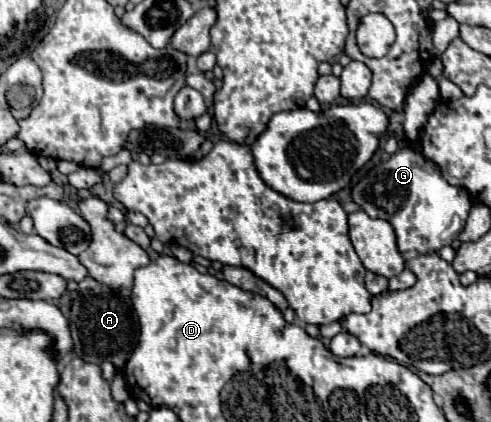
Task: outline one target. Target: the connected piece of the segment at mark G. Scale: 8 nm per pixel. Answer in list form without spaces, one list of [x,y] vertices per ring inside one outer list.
[[[418,145],[398,149],[386,163],[376,165],[352,189],[352,199],[370,217],[388,219],[396,231],[398,249],[416,249],[420,254],[439,251],[458,238],[466,215],[470,213],[470,193],[464,187],[452,187],[440,175],[440,169],[422,159]]]

